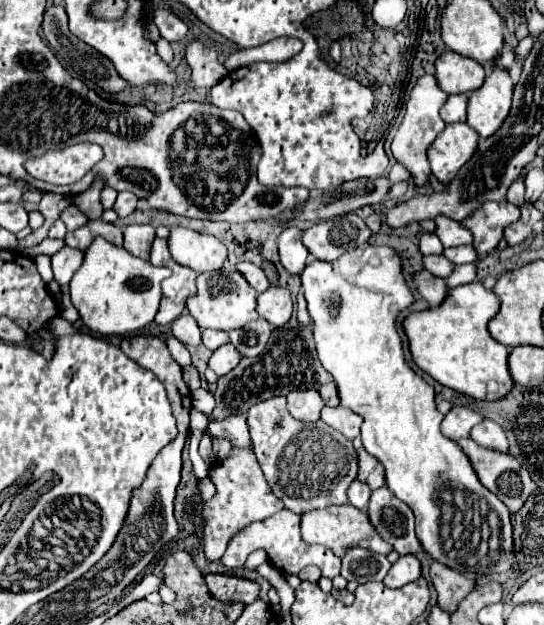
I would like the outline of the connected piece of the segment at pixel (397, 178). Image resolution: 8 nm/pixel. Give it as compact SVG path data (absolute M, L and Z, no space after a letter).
M395 163L389 173L389 179L392 183L406 181L411 177L409 171L405 169L400 163Z

